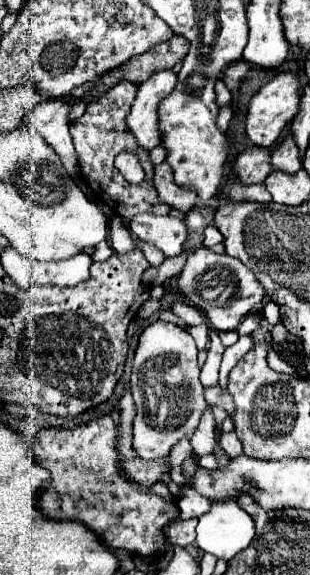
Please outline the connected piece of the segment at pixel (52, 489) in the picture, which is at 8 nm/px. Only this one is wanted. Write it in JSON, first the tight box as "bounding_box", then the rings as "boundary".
{"bounding_box":[30,414,180,558],"boundary":[[[110,414],[70,430],[40,430],[30,448],[30,456],[38,466],[50,470],[52,482],[42,492],[38,506],[52,520],[82,522],[110,548],[124,548],[134,556],[156,558],[166,548],[162,526],[176,520],[180,510],[174,498],[172,502],[166,502],[154,492],[138,490],[134,482],[128,482],[120,474],[120,454],[114,442],[116,422]]]}

